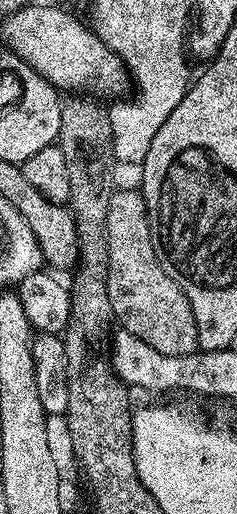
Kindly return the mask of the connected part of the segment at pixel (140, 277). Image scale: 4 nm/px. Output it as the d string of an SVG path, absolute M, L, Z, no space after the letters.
M120 188L111 197L107 216L107 276L105 280L114 320L120 321L118 324L122 328L137 335L137 339L149 343L153 351L161 351L161 355L189 355L199 349L197 319L193 319L193 307L189 307L189 299L185 291L163 270L155 254L147 204L142 192L135 190L134 193L131 189Z

